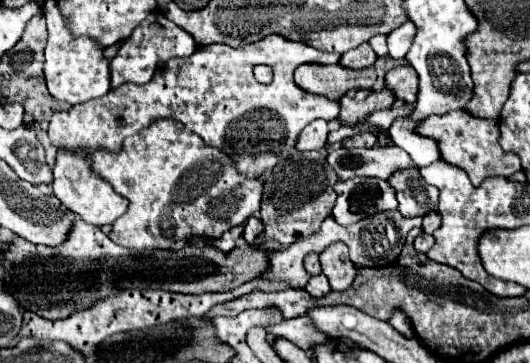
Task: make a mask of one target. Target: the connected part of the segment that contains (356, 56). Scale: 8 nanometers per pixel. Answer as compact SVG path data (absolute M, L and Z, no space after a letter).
M362 43L360 47L346 51L340 57L340 65L350 67L350 69L366 69L366 67L372 67L374 61L376 61L376 53L372 51L368 43Z

